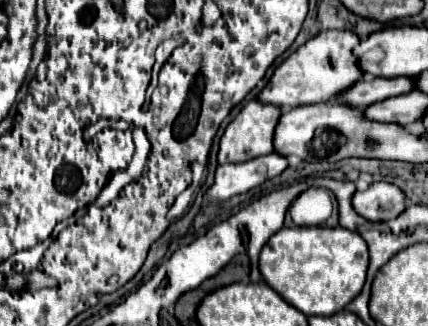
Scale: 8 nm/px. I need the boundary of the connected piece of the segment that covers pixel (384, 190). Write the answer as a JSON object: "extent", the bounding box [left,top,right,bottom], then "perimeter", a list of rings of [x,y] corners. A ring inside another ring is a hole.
{"extent":[352,182,406,222],"perimeter":[[[374,182],[368,190],[354,192],[352,206],[362,218],[374,222],[392,220],[406,208],[402,190],[388,182]]]}

